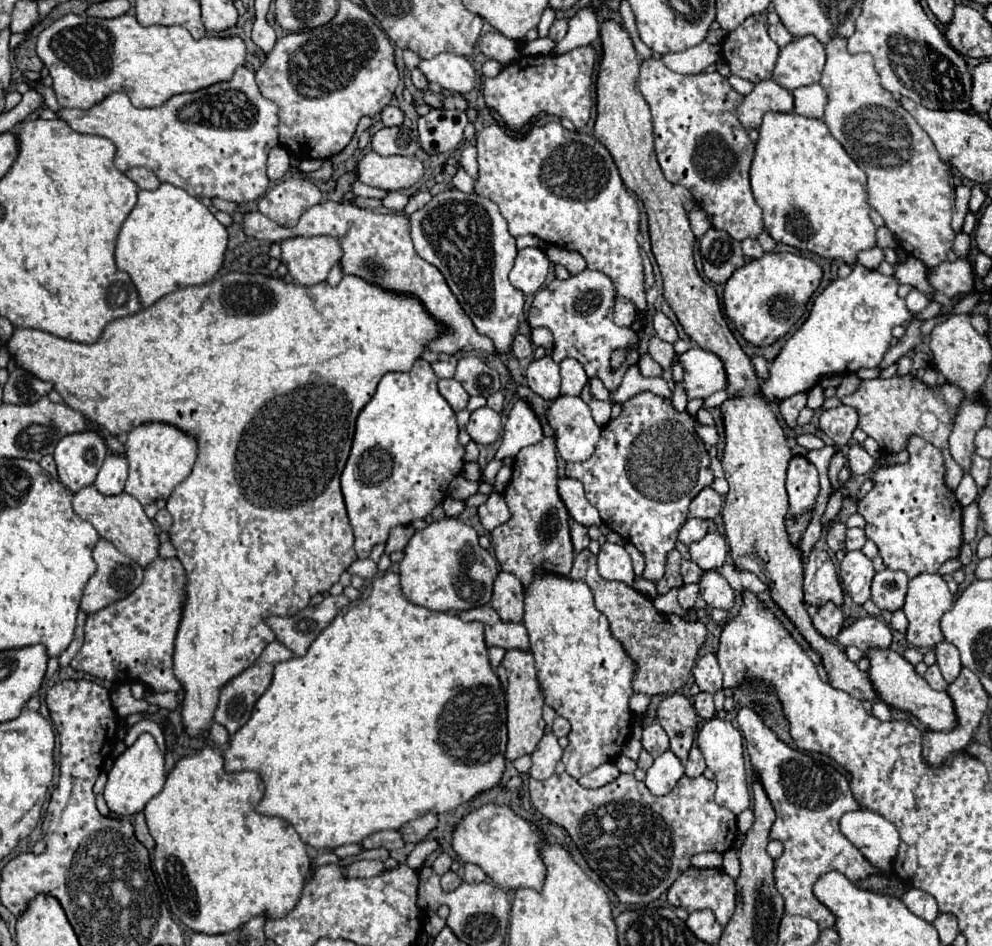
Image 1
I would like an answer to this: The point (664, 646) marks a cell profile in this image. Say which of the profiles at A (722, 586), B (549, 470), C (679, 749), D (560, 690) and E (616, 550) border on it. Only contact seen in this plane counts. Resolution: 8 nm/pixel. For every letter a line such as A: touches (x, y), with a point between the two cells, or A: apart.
A: apart
B: touches (572, 565)
C: touches (672, 693)
D: touches (609, 627)
E: touches (609, 579)

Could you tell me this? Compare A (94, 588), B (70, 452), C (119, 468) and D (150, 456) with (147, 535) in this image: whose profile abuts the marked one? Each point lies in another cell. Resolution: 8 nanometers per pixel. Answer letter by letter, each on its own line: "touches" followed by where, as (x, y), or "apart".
A: touches (122, 551)
B: touches (82, 487)
C: touches (104, 493)
D: touches (134, 497)

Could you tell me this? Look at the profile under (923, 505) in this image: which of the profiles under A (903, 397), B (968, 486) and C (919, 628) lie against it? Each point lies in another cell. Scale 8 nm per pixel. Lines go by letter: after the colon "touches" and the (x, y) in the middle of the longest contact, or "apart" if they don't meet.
A: touches (937, 449)
B: touches (957, 499)
C: touches (922, 573)

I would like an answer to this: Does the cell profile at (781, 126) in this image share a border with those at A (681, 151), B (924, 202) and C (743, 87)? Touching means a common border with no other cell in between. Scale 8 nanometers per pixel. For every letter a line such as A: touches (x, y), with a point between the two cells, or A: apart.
A: touches (751, 189)
B: touches (851, 159)
C: apart

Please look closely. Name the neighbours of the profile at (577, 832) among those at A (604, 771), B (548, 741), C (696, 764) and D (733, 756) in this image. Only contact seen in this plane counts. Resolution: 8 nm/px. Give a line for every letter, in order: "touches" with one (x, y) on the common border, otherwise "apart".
A: touches (596, 787)
B: touches (542, 779)
C: touches (692, 777)
D: touches (718, 803)

